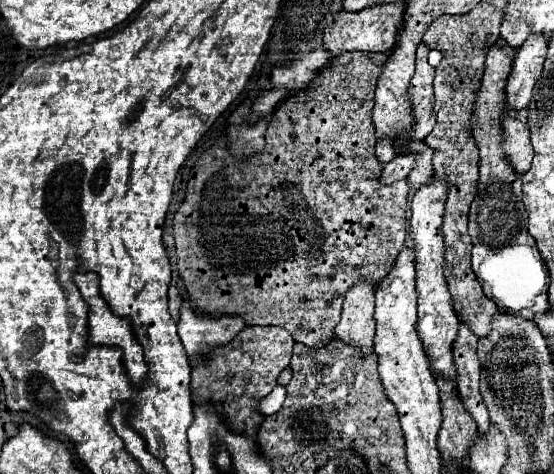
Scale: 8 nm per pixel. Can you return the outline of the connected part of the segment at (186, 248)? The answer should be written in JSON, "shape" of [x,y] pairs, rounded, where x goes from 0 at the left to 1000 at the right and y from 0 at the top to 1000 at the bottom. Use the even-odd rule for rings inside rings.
{"shape":[[[623,110],[616,114],[597,143],[587,143],[579,160],[561,177],[561,186],[540,203],[522,207],[511,215],[496,241],[486,253],[482,287],[478,287],[478,316],[468,329],[457,329],[453,338],[417,338],[410,329],[410,291],[406,283],[363,325],[363,333],[345,354],[345,376],[338,388],[334,422],[327,426],[323,447],[312,460],[312,498],[316,498],[316,527],[319,527],[319,561],[323,578],[334,595],[334,608],[341,616],[345,641],[377,667],[392,662],[428,662],[442,675],[442,684],[471,684],[471,688],[507,688],[514,692],[536,722],[558,730],[558,734],[587,734],[601,717],[605,688],[616,675],[616,646],[623,633],[626,612],[634,612],[648,595],[670,595],[677,608],[691,595],[691,582],[702,578],[709,565],[717,536],[724,532],[724,519],[731,515],[735,498],[735,464],[731,464],[731,439],[735,439],[735,414],[738,397],[735,384],[724,380],[706,392],[684,388],[684,363],[691,359],[691,346],[684,346],[677,329],[677,266],[670,257],[670,232],[673,232],[673,203],[681,165],[691,152],[691,135],[702,127],[702,114],[673,114],[673,110]]]}

